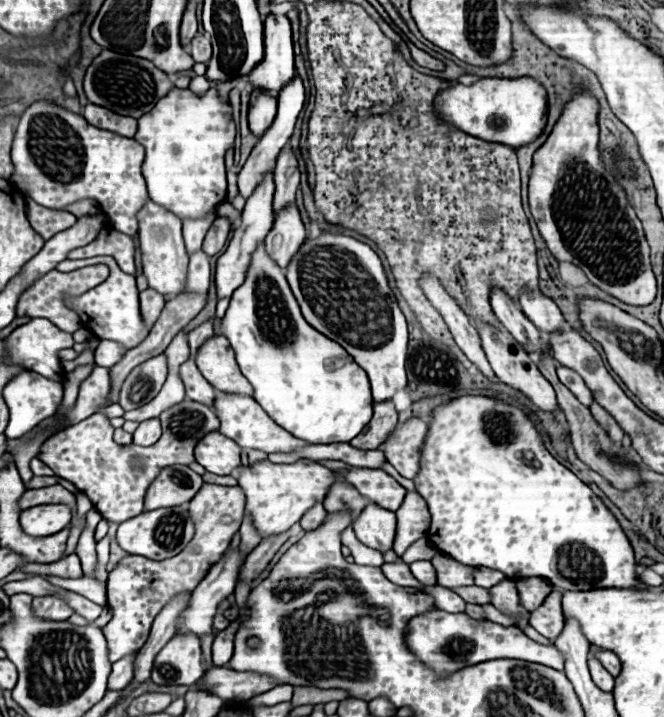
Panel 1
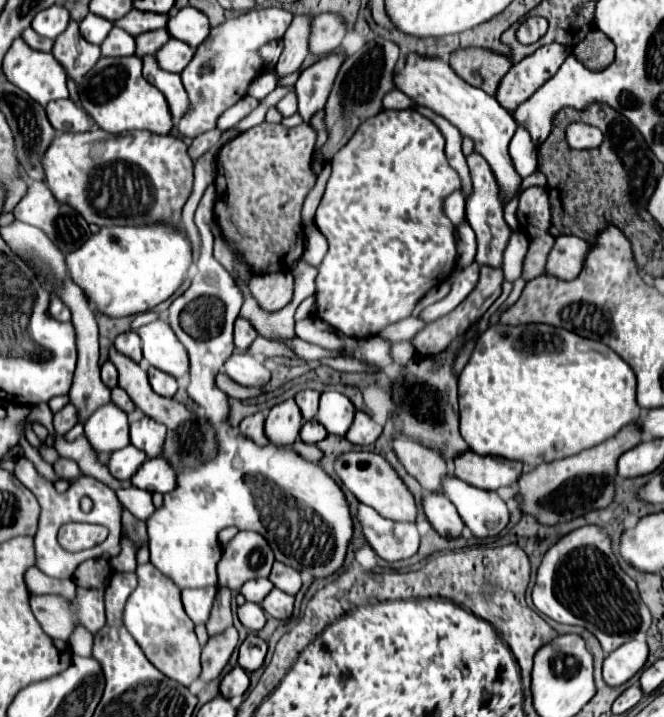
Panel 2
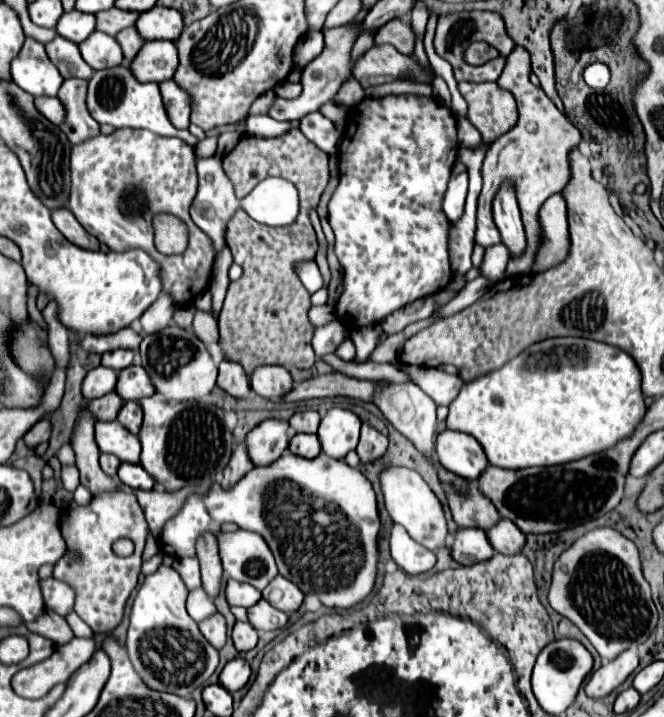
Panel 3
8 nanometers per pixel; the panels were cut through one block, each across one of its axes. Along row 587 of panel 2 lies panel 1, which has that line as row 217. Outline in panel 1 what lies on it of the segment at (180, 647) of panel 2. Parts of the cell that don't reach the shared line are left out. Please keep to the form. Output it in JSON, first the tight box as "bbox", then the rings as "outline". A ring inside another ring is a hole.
{"bbox":[138,200,188,294],"outline":[[[148,200],[138,212],[138,240],[142,252],[142,272],[148,278],[148,286],[160,294],[180,294],[188,270],[188,256],[182,240],[182,222],[172,212],[166,212],[166,208],[158,208],[158,204]]]}

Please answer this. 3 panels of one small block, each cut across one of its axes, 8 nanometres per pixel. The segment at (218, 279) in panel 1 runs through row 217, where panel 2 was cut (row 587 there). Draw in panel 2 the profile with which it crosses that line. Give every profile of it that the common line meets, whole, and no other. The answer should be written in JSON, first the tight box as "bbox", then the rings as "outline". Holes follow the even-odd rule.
{"bbox":[240,578,274,604],"outline":[[[262,578],[262,580],[248,580],[242,588],[240,588],[240,592],[244,594],[244,598],[248,600],[248,602],[256,602],[256,604],[260,604],[266,596],[268,596],[268,592],[274,588],[274,584],[268,580],[268,578]]]}

